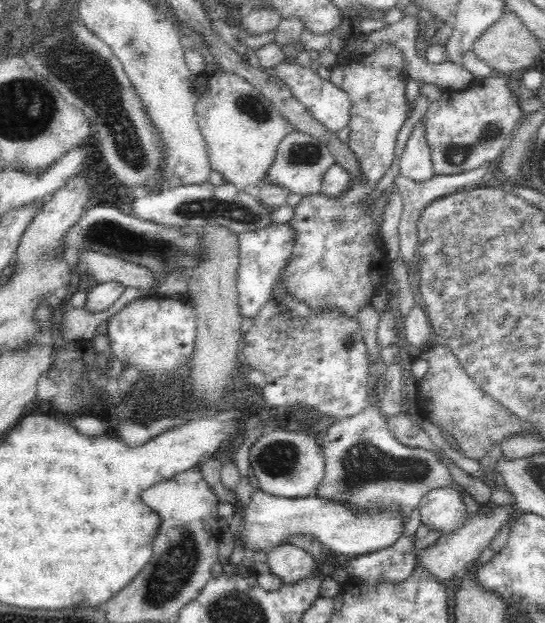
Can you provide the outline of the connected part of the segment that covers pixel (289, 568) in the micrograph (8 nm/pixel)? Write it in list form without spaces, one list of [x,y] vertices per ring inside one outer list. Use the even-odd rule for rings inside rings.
[[[283,545],[266,553],[270,573],[282,586],[297,585],[299,581],[311,577],[318,567],[309,553],[297,545]]]

